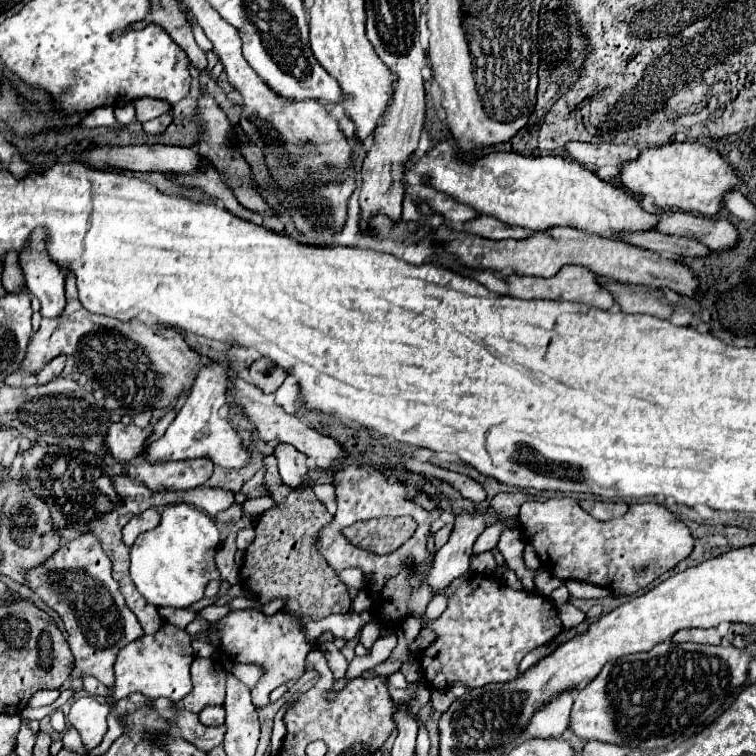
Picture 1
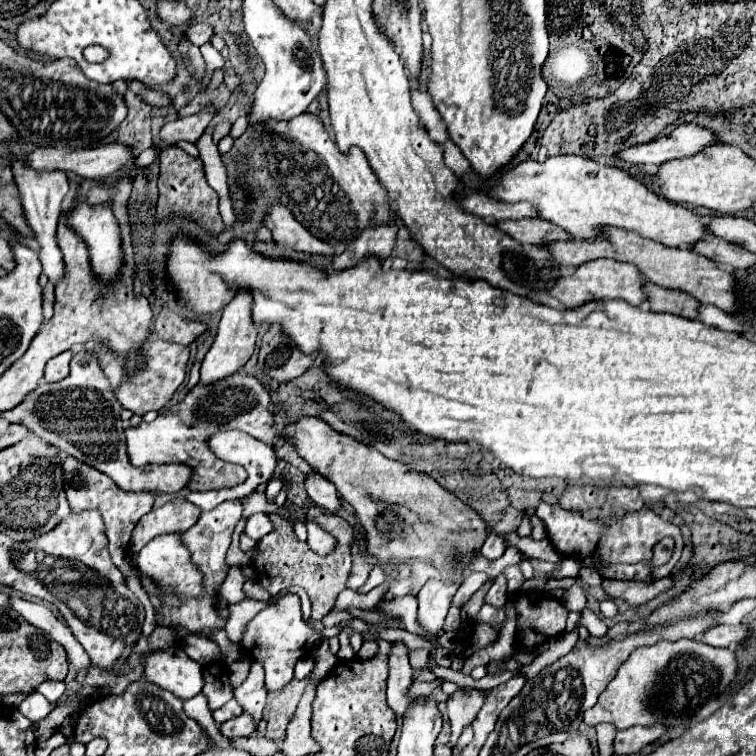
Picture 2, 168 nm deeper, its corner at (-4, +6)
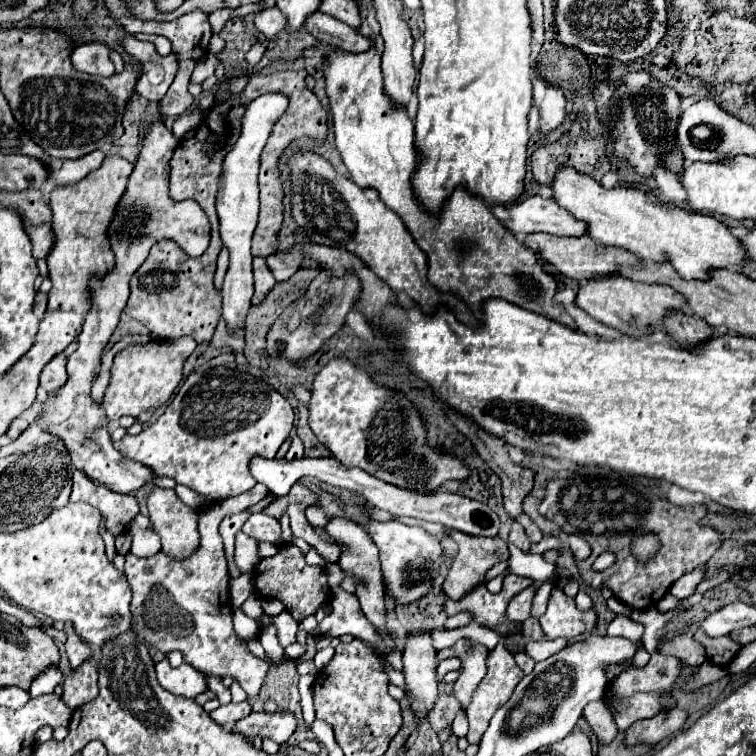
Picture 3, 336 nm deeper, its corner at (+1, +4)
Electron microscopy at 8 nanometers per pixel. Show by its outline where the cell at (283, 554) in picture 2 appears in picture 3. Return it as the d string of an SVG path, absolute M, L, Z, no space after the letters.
M284 546L272 558L262 558L254 572L254 586L262 598L278 598L294 620L302 620L314 614L322 604L330 600L330 586L326 582L326 572L318 566L308 566L300 548Z

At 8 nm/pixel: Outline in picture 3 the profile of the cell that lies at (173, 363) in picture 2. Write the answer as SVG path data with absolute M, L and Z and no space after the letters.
M190 336L176 340L150 340L146 344L130 344L114 356L112 378L106 388L102 408L108 420L118 420L120 416L138 416L146 408L160 408L168 402L172 392L182 380L184 360L194 352L196 342Z

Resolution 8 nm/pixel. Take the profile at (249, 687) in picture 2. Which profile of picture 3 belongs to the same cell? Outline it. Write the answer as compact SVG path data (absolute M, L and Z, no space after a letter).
M256 484L250 492L228 498L204 510L198 522L200 546L182 562L164 556L164 552L158 552L152 558L138 558L130 552L124 556L124 572L132 588L132 630L138 634L138 638L164 654L172 650L182 652L184 662L202 674L220 678L231 676L246 690L248 698L256 698L266 678L268 664L258 660L232 630L232 602L228 592L230 574L218 526L224 516L258 504L266 494L268 486Z

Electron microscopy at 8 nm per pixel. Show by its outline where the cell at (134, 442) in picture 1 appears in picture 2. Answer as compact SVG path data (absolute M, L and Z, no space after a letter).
M233 374L223 382L215 382L211 386L197 384L181 402L163 410L153 422L141 422L139 426L125 428L127 452L133 466L143 466L149 460L163 462L183 462L193 468L193 478L189 482L191 490L219 490L233 488L245 482L247 472L237 464L227 464L209 450L207 440L217 430L243 430L253 438L275 444L281 438L279 430L273 430L273 416L269 412L269 392L255 376Z

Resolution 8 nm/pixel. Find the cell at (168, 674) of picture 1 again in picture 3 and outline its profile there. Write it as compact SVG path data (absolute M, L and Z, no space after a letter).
M164 658L156 664L156 674L160 686L176 696L194 700L198 694L208 690L204 674L196 672L190 664L180 664L178 668L172 668L170 662Z

